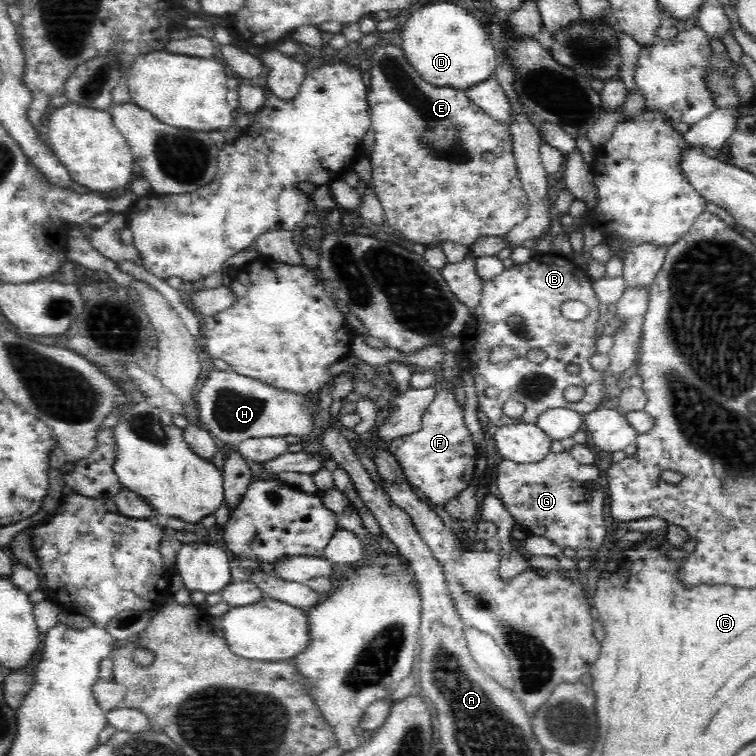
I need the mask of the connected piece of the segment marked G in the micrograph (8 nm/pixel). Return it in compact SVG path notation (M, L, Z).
M569 451L547 454L533 463L516 463L503 459L497 465L495 481L500 500L516 523L525 526L528 536L542 536L564 548L596 550L606 536L604 522L604 489L594 492L586 484L600 478L600 467L582 464Z

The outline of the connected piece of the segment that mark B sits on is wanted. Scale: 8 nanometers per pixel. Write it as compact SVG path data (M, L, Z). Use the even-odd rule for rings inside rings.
M534 251L531 260L526 263L514 264L509 269L504 269L498 276L490 278L483 282L482 296L480 304L473 310L470 323L462 334L459 335L459 347L465 357L468 358L469 365L476 365L476 374L473 376L475 382L475 391L479 400L479 408L486 414L489 421L497 427L514 425L520 423L535 423L539 416L552 408L568 408L579 413L589 413L598 409L598 406L608 398L606 396L606 384L604 384L604 374L596 374L596 370L591 366L591 357L597 354L596 340L600 334L596 334L598 330L599 301L593 289L593 281L587 276L586 271L580 269L570 258L558 256L552 252L540 253ZM580 301L586 304L590 310L590 314L583 320L568 320L562 315L560 306L564 302ZM513 315L520 315L524 322L521 326L510 326L507 319ZM493 346L510 346L518 353L518 358L510 360L510 362L501 362L492 364L490 362L490 350ZM538 348L544 350L550 358L546 358L544 362L538 366L540 370L534 372L534 362L530 362L527 356L528 350ZM578 365L580 373L576 375L568 374L568 366ZM488 386L495 386L499 389L499 395L496 398L487 397L484 390ZM568 386L582 386L585 394L578 402L569 402L564 397L564 390ZM508 400L522 402L525 411L516 420L504 416L502 406Z

